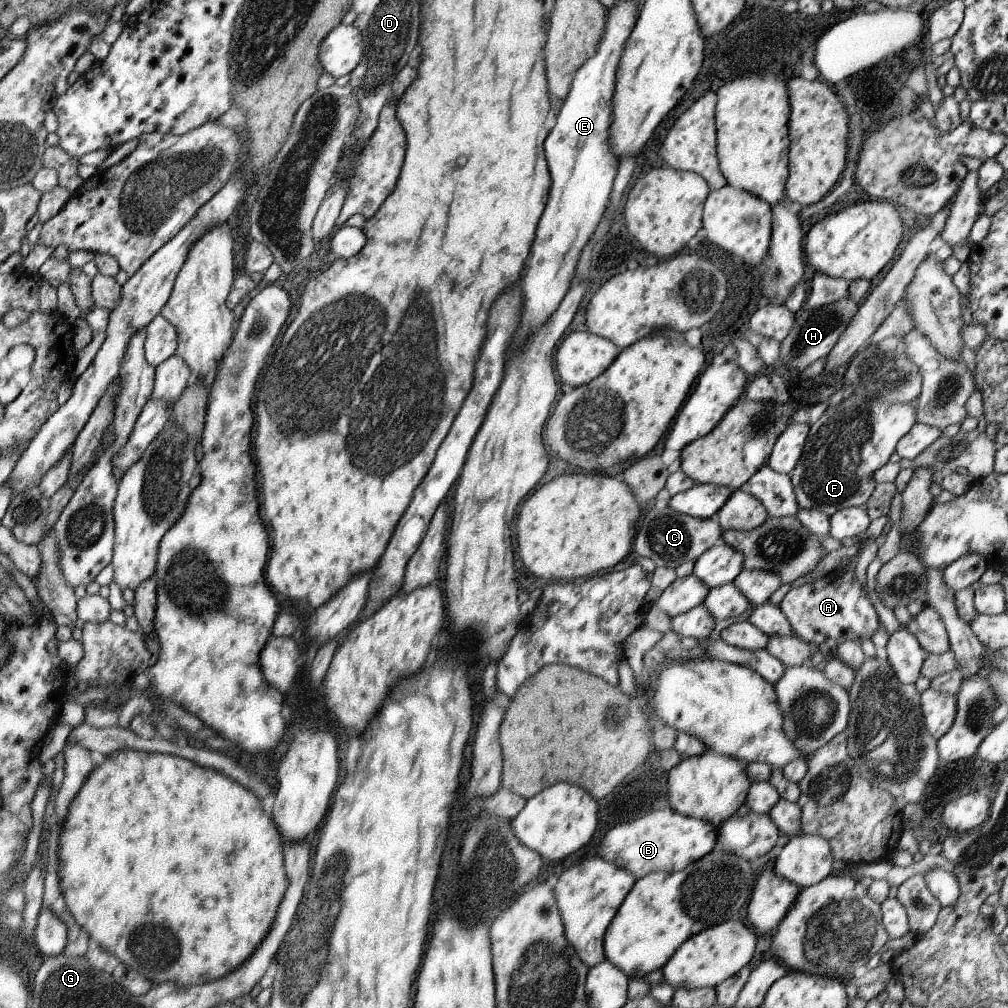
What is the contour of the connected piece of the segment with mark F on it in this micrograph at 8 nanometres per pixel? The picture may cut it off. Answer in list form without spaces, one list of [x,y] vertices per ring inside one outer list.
[[[860,396],[847,399],[836,398],[809,428],[808,438],[804,445],[805,449],[798,464],[790,473],[799,508],[818,509],[831,517],[840,509],[864,507],[877,485],[873,477],[875,470],[882,468],[889,462],[888,460],[895,451],[900,438],[916,423],[915,408],[916,403],[889,405],[883,399],[864,401]]]

